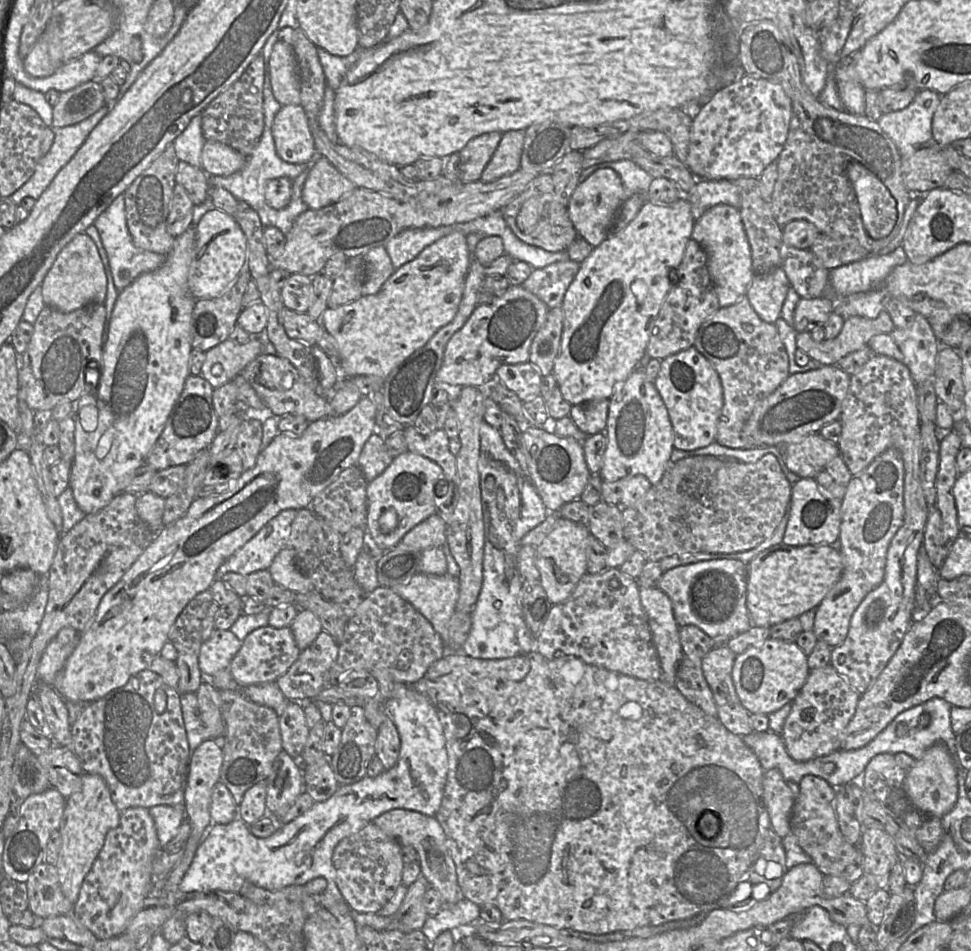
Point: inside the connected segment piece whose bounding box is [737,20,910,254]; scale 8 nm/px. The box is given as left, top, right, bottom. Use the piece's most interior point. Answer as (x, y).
(839, 171)

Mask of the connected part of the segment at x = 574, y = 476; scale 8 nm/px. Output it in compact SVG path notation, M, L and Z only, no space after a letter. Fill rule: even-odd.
M537 427L527 428L522 438L528 477L549 513L557 513L563 505L579 499L591 477L582 444L573 438L559 437Z

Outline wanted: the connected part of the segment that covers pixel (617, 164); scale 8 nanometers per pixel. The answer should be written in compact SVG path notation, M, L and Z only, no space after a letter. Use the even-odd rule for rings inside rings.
M618 160L598 164L598 169L610 168L620 177L627 198L639 194L647 196L653 177L631 160Z

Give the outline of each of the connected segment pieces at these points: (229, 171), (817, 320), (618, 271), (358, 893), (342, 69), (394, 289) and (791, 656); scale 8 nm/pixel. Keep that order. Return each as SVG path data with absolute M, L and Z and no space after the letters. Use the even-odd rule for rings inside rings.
M206 141L201 153L202 169L208 176L229 176L241 170L247 157L230 146Z
M801 298L794 311L793 327L798 333L810 333L815 327L823 327L832 313L834 303L829 298Z
M687 198L679 199L668 205L655 205L647 200L634 219L632 219L623 229L611 231L610 235L599 246L595 247L592 253L580 263L580 269L565 293L563 304L561 306L563 310L563 332L559 353L554 362L552 372L562 397L571 406L592 400L609 400L617 388L638 369L639 361L646 353L654 322L672 286L670 272L671 270L676 270L683 259L686 245L692 238L694 222L695 220L691 213L691 206Z
M373 823L341 840L332 861L336 884L350 908L359 913L377 913L402 885L402 846Z
M317 47L317 53L323 68L326 85L335 92L341 85L348 70L370 49L358 47L348 56L330 54L323 48Z
M453 231L396 269L378 293L337 308L327 308L320 323L338 345L340 378L376 375L386 379L440 328L449 324L462 301L470 263L467 236Z
M770 637L736 656L732 679L742 705L750 714L769 715L794 700L809 673L808 655L796 642Z

